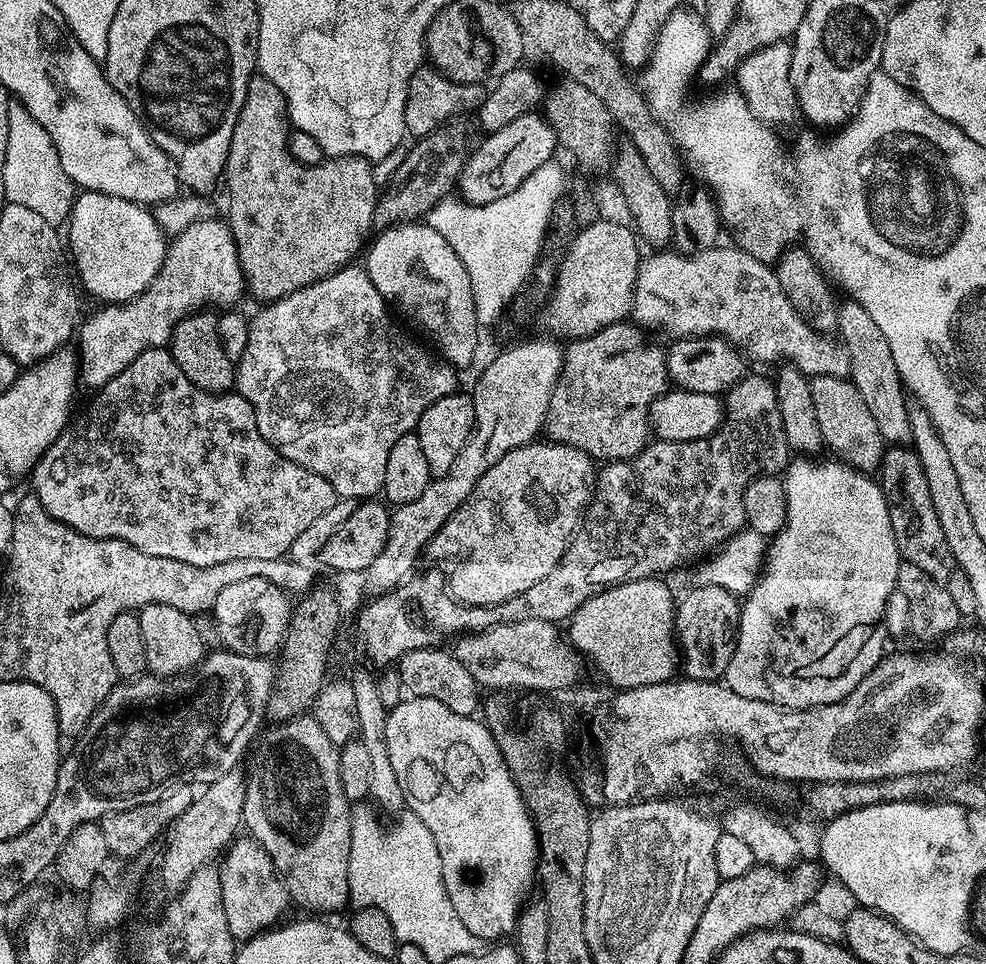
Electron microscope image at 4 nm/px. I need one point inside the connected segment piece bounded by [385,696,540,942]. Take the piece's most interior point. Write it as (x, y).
(449, 767)

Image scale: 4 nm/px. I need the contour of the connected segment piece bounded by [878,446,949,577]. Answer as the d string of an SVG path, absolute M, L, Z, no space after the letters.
M908 446L885 447L884 456L880 459L878 480L886 486L890 526L894 530L901 557L907 563L918 566L918 570L926 570L926 574L939 577L944 568L944 560L949 559L949 553L941 523L938 522L930 500L929 487L926 486L926 476L918 454Z

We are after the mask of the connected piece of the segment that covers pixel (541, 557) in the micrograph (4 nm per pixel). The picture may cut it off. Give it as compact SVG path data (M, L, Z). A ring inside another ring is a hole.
M531 442L526 445L518 446L516 449L510 450L504 457L500 458L494 466L490 466L480 480L473 488L473 492L469 494L448 521L434 534L433 538L426 547L426 556L429 556L434 563L440 567L440 572L444 575L444 580L447 591L450 593L453 600L469 604L470 606L478 606L479 608L490 608L493 604L504 604L507 600L514 599L518 594L522 594L534 586L534 582L544 580L546 574L550 574L550 570L564 556L565 549L568 548L568 543L575 536L577 528L582 523L582 513L585 511L586 505L591 501L596 487L597 473L592 472L594 461L592 457L587 456L582 450L578 450L574 446L566 446L565 444L557 444L555 442Z

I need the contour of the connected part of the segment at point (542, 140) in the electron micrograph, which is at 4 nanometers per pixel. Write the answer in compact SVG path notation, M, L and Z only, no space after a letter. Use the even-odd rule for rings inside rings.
M535 111L527 112L524 116L514 118L502 130L489 132L483 137L480 145L471 149L464 169L460 172L458 181L458 196L465 204L485 204L498 202L498 198L506 198L522 182L538 170L538 166L549 163L558 149L556 132L543 115Z

